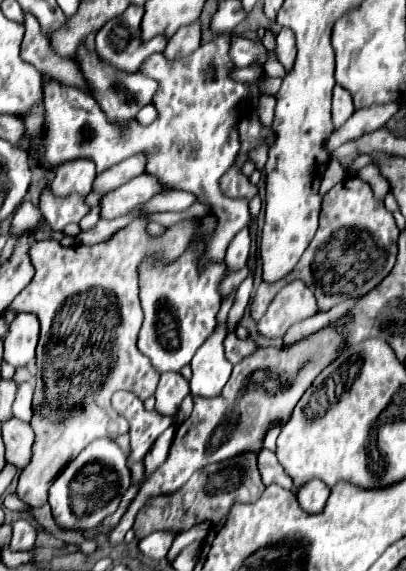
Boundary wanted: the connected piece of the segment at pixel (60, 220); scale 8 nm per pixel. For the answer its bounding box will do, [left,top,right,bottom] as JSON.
[40,185,90,231]

